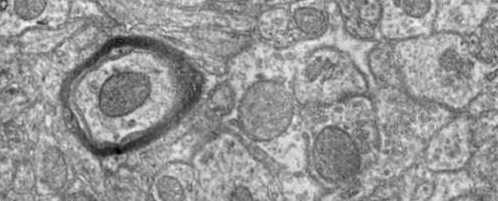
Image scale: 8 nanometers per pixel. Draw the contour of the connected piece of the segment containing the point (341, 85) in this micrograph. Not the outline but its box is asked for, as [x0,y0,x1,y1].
[293,47,368,106]

